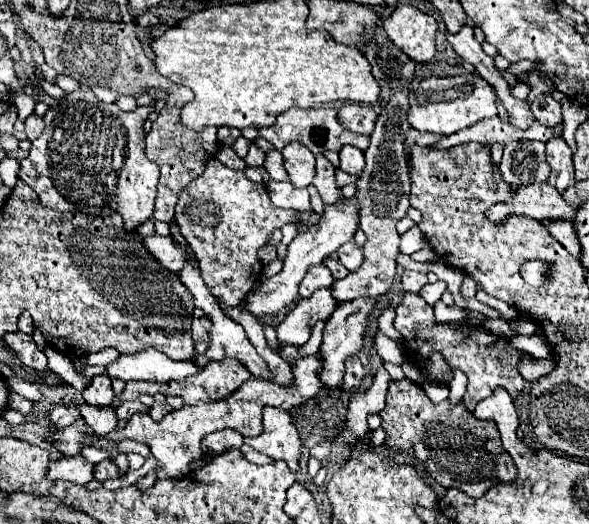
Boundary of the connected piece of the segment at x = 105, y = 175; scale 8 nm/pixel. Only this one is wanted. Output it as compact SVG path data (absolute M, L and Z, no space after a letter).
M74 91L48 107L44 133L32 141L28 155L18 159L18 177L38 193L44 207L78 209L98 217L118 211L130 231L152 217L160 175L156 163L144 155L144 121L150 111L150 107L120 111L102 103L92 91Z

